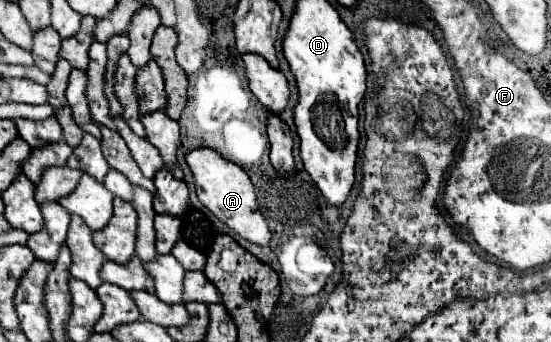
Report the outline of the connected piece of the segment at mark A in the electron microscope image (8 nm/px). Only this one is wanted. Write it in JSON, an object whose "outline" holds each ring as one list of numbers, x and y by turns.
{"outline":[[209,148,191,150,189,154,185,154,185,160,193,172,195,190,197,190,199,200,203,202,203,206,209,208,221,222,225,222,241,238,245,238,253,244,259,244,259,246,269,246,271,230,269,230,263,214,259,212,257,194,255,194,255,188,247,176,247,172,241,166,221,158,221,154,217,154,215,150,209,150]]}

